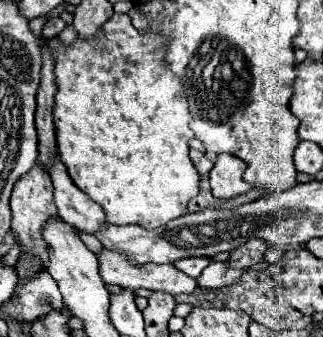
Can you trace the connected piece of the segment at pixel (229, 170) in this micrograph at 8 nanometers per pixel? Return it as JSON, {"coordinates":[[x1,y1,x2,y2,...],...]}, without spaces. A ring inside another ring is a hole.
{"coordinates":[[229,154,217,156,215,166,209,174,213,196,233,198,233,196,249,192,253,186,243,180,245,168,247,168,247,164,237,156,229,156]]}

